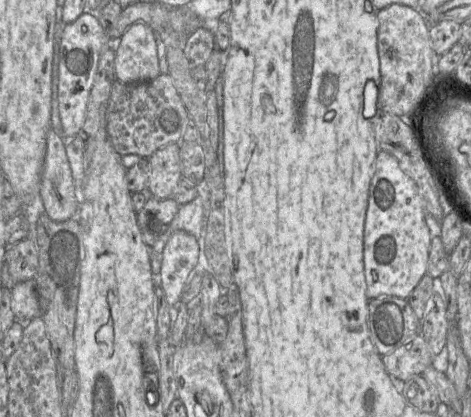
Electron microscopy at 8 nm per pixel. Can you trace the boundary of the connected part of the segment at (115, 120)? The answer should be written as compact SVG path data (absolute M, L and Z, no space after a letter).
M159 74L149 82L125 84L114 80L106 111L106 131L114 150L120 155L135 154L149 158L170 143L180 143L189 115L169 74Z

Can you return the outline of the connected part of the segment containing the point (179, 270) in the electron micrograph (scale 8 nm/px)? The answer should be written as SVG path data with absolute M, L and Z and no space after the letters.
M185 231L175 232L162 252L161 287L170 307L177 307L184 286L197 266L198 240Z

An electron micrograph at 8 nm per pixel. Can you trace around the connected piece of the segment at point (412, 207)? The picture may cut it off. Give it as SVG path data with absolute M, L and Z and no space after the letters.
M378 151L375 172L371 180L363 238L363 265L366 296L369 300L379 297L407 299L421 278L427 274L432 237L425 221L423 199L414 180L400 167L392 155Z

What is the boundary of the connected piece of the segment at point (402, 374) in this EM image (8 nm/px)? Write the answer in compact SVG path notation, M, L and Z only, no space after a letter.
M416 334L393 352L382 356L382 362L389 376L406 381L432 366L433 358L422 335Z

